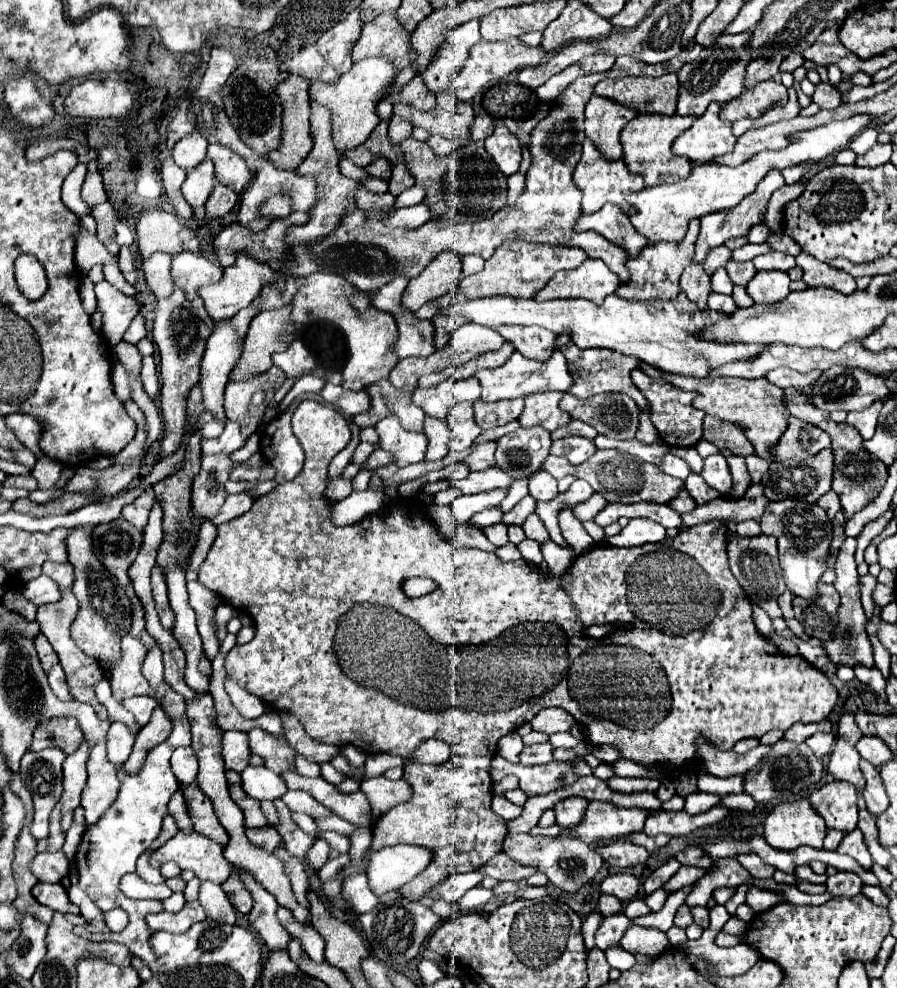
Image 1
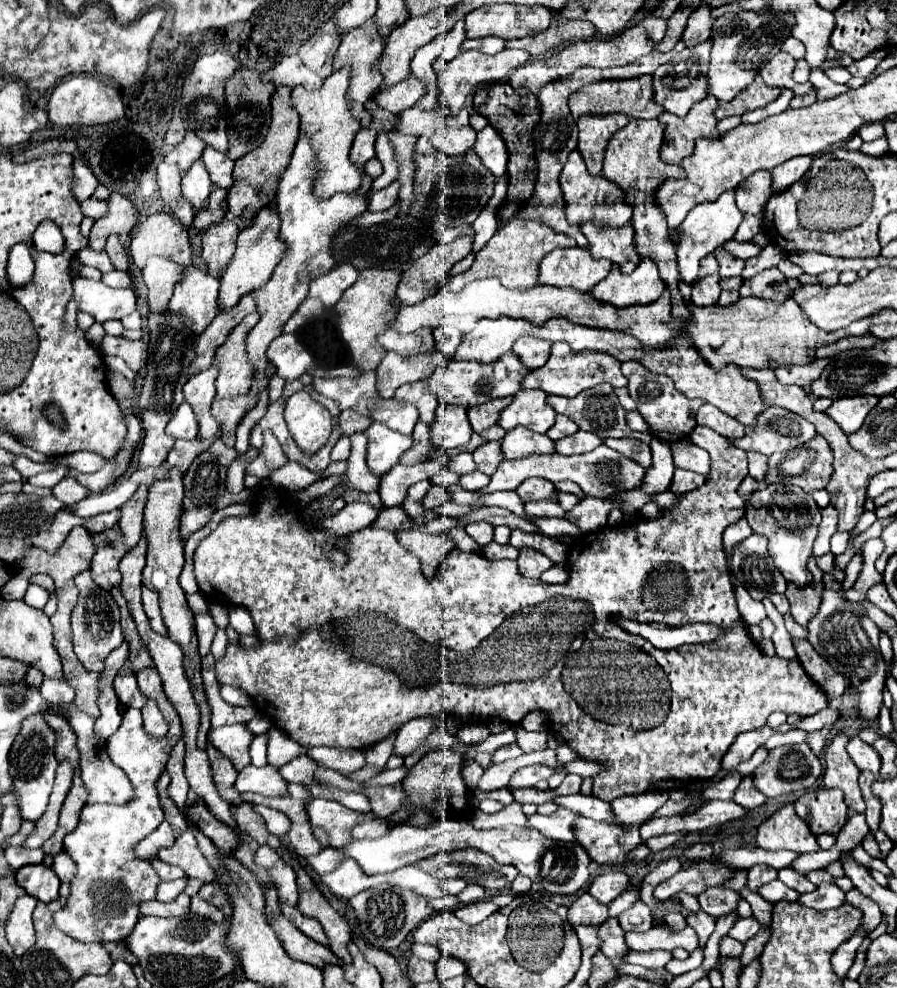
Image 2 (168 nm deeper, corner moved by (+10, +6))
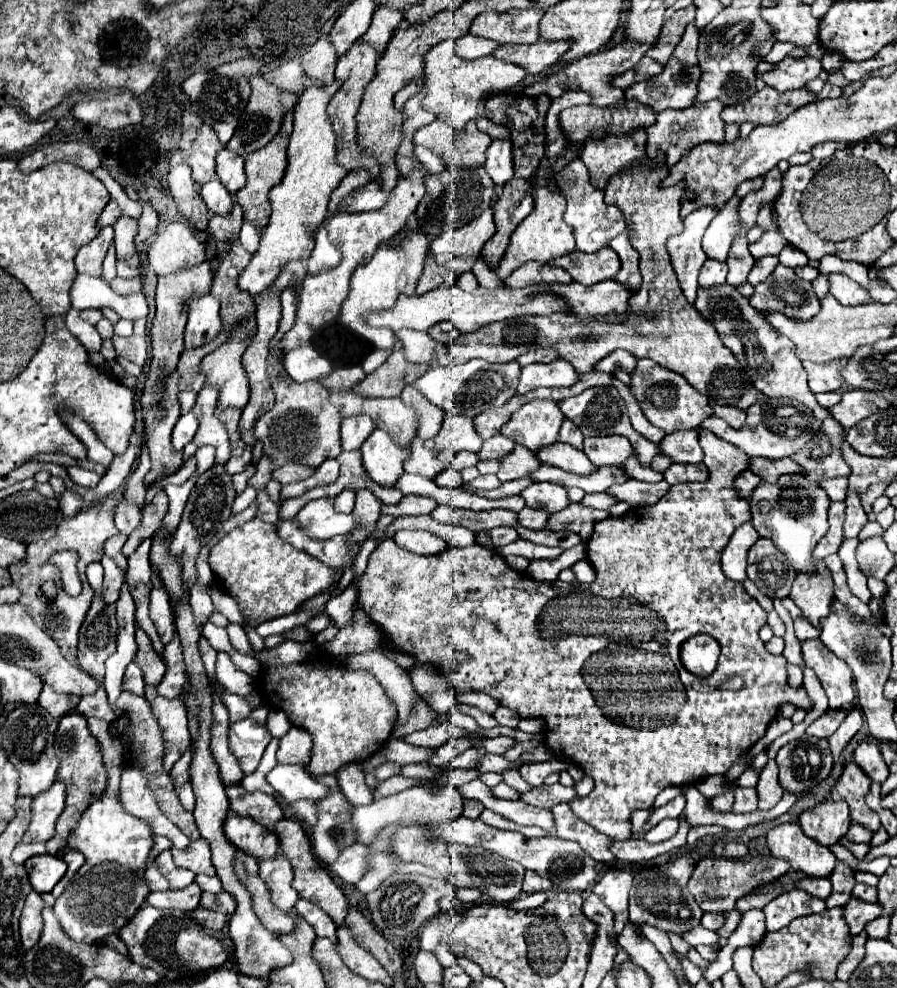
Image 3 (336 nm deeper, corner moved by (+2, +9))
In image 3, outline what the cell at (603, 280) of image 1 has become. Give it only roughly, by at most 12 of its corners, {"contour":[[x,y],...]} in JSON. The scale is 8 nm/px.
{"contour":[[611,248],[573,252],[551,264],[583,286],[613,278],[621,268]]}

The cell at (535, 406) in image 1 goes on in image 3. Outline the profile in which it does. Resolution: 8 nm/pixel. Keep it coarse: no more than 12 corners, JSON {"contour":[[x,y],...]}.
{"contour":[[531,400],[501,434],[529,450],[557,442],[555,400]]}

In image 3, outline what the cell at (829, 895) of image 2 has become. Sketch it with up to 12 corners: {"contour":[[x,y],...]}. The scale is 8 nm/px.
{"contour":[[785,892],[763,910],[767,932],[793,918],[821,914],[825,900]]}

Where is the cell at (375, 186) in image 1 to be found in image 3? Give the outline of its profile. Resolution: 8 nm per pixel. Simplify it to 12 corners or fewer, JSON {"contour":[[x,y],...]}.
{"contour":[[341,80],[293,108],[289,164],[271,218],[239,276],[251,296],[285,262],[309,258],[311,232],[347,176],[327,104]]}

